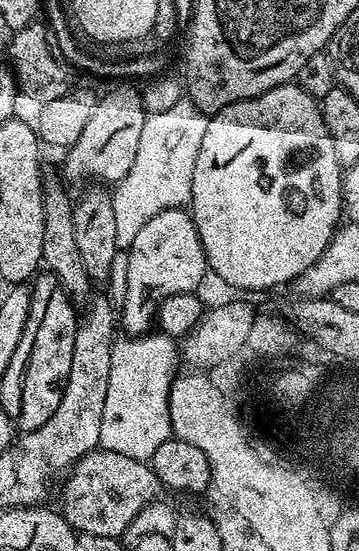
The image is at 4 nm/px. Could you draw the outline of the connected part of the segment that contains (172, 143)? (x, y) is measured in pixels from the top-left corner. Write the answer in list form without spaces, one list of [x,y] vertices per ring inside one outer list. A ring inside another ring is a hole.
[[[187,100],[174,104],[174,108],[166,108],[166,112],[145,117],[134,165],[111,191],[115,239],[120,252],[134,244],[134,236],[138,236],[140,229],[154,220],[158,212],[183,210],[191,203],[194,164],[198,160],[198,148],[202,148],[202,136],[206,136],[208,120],[209,115]]]

